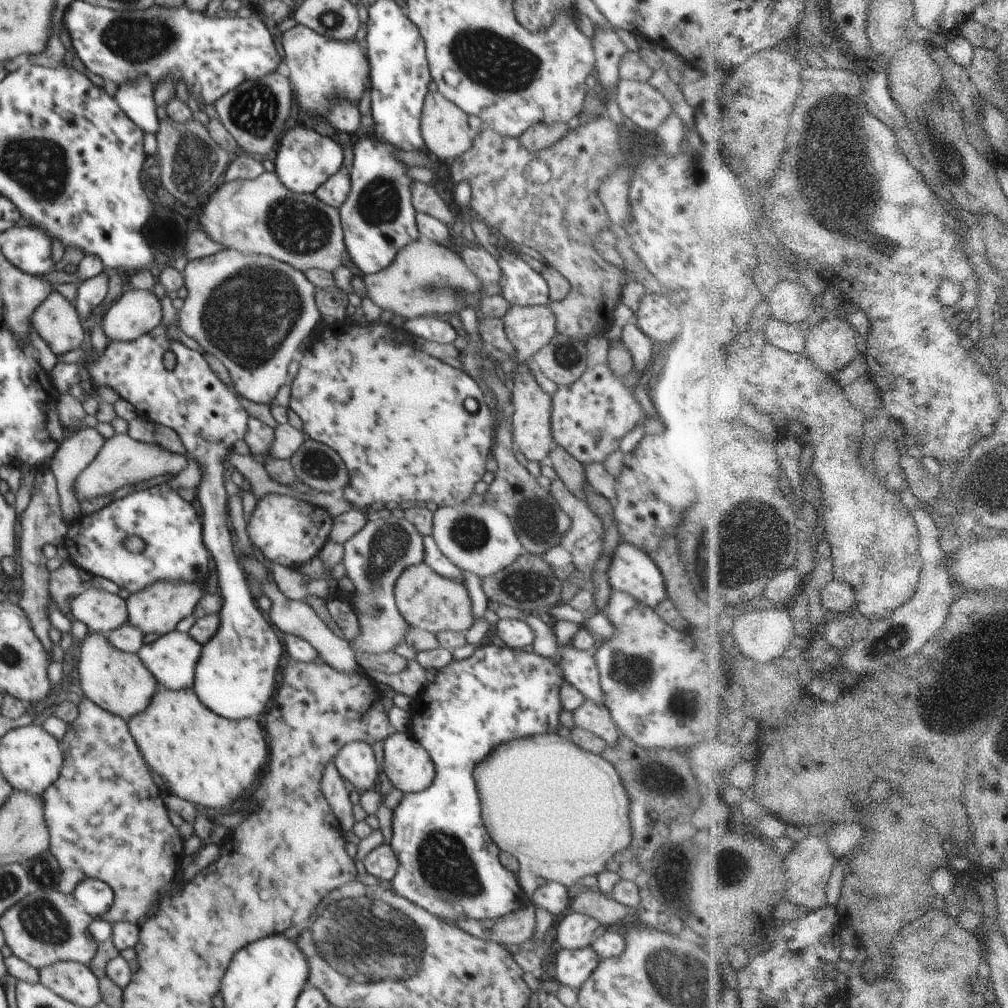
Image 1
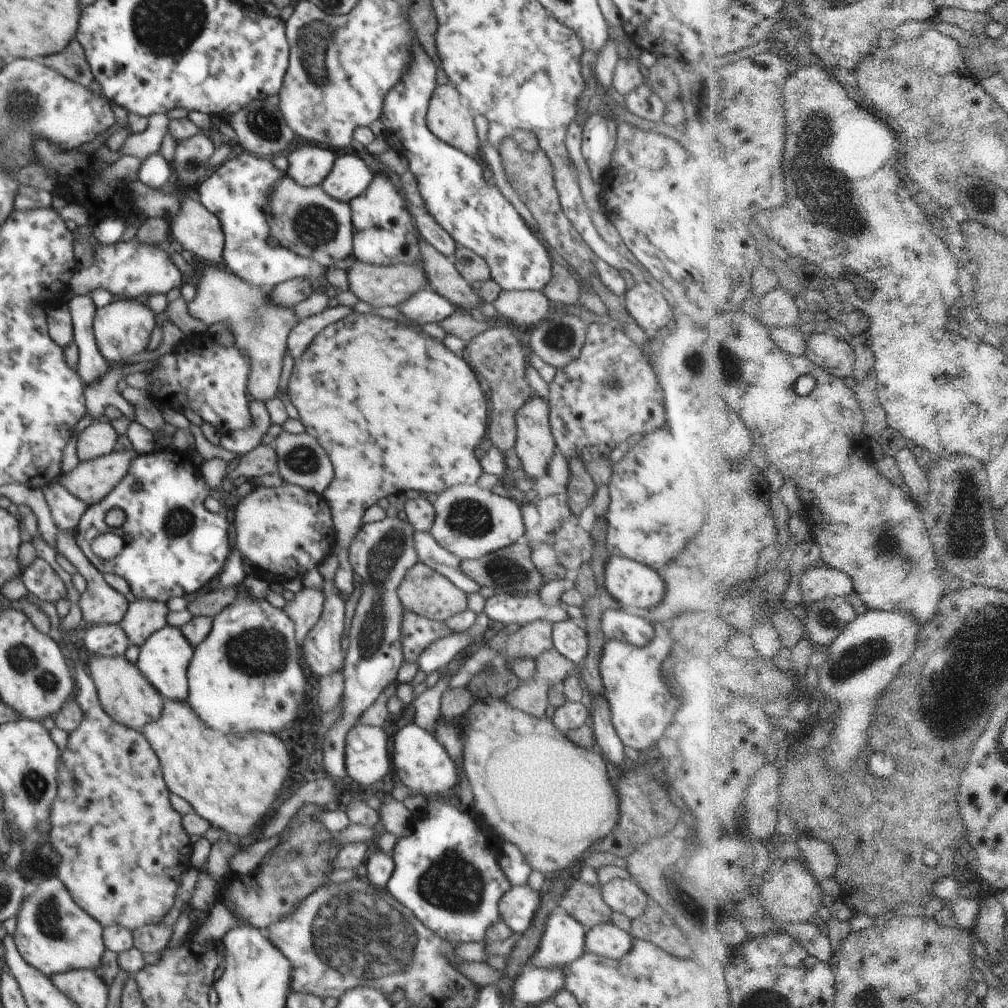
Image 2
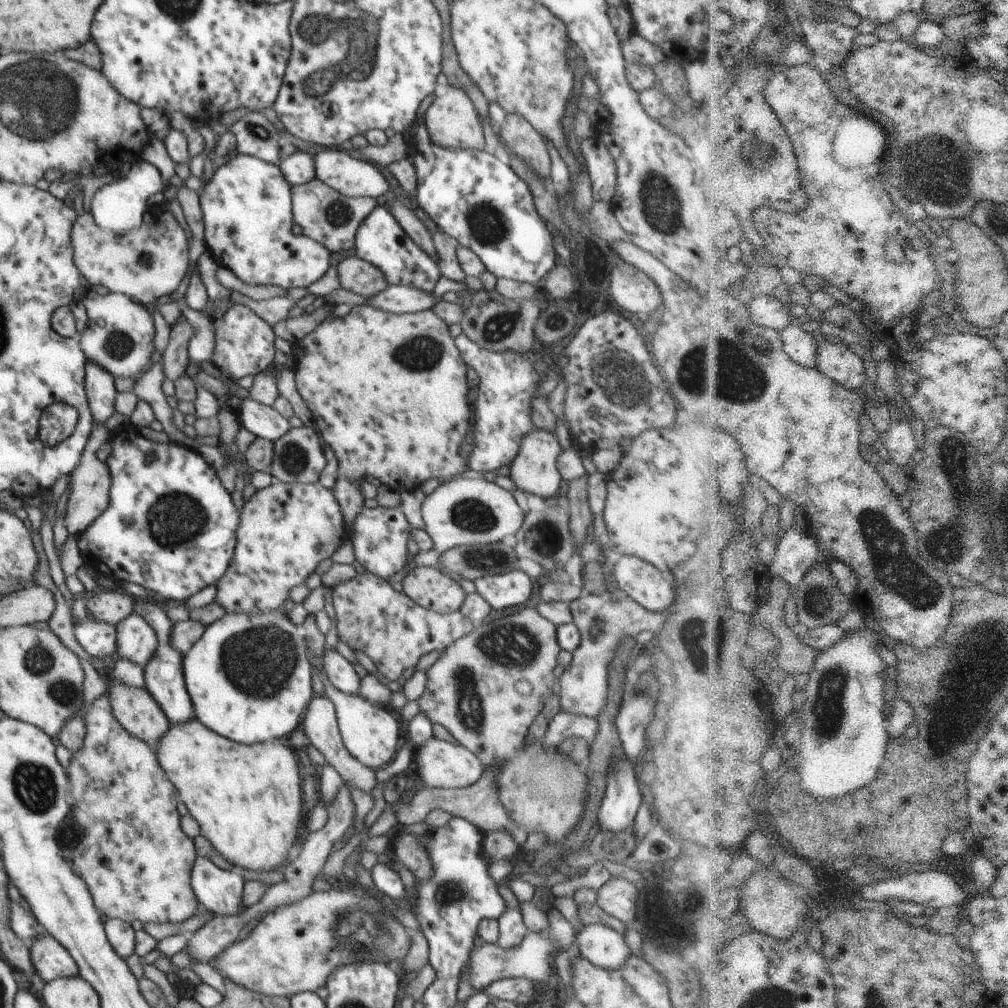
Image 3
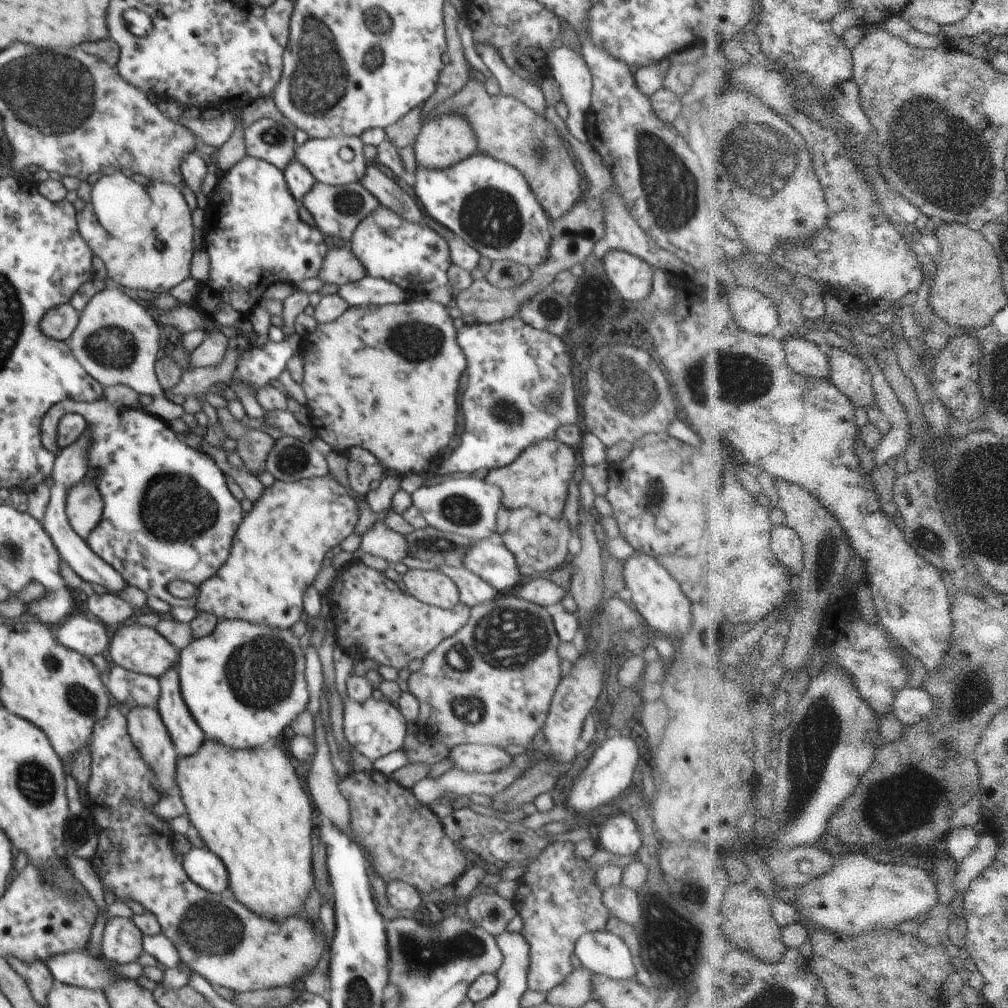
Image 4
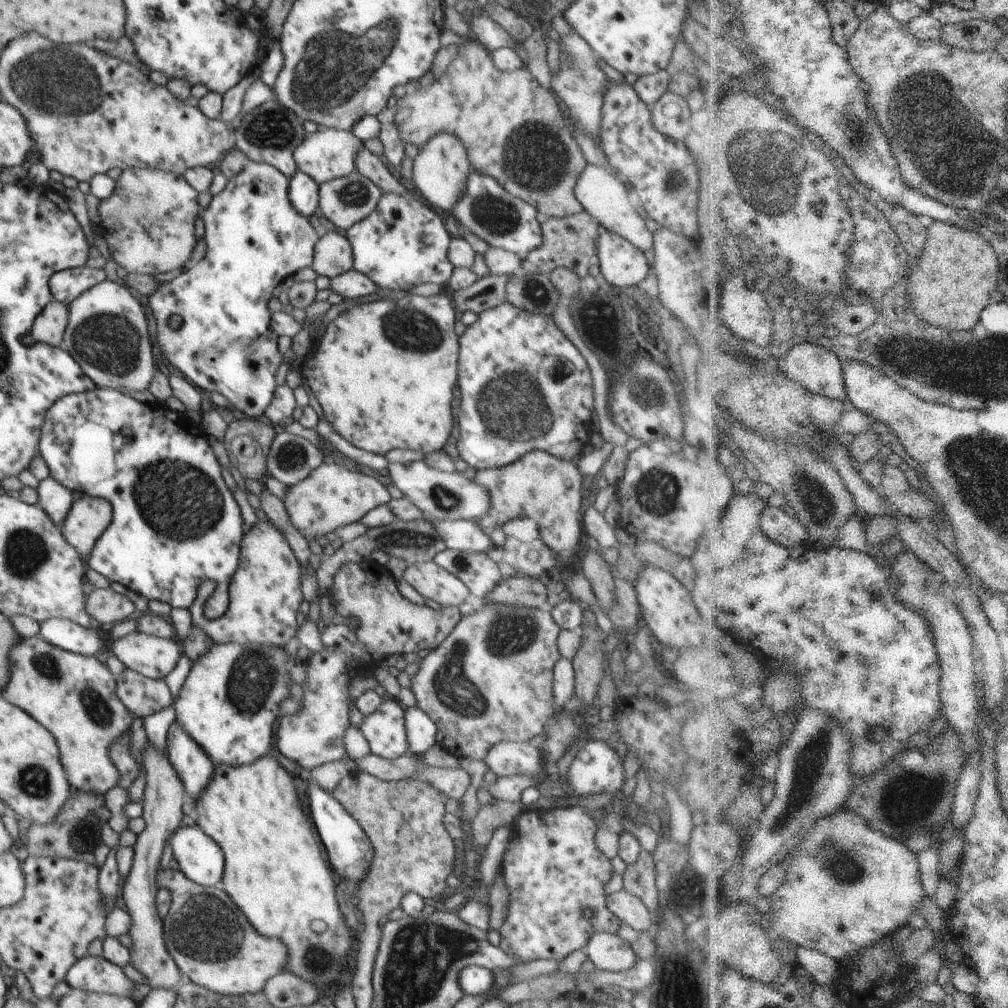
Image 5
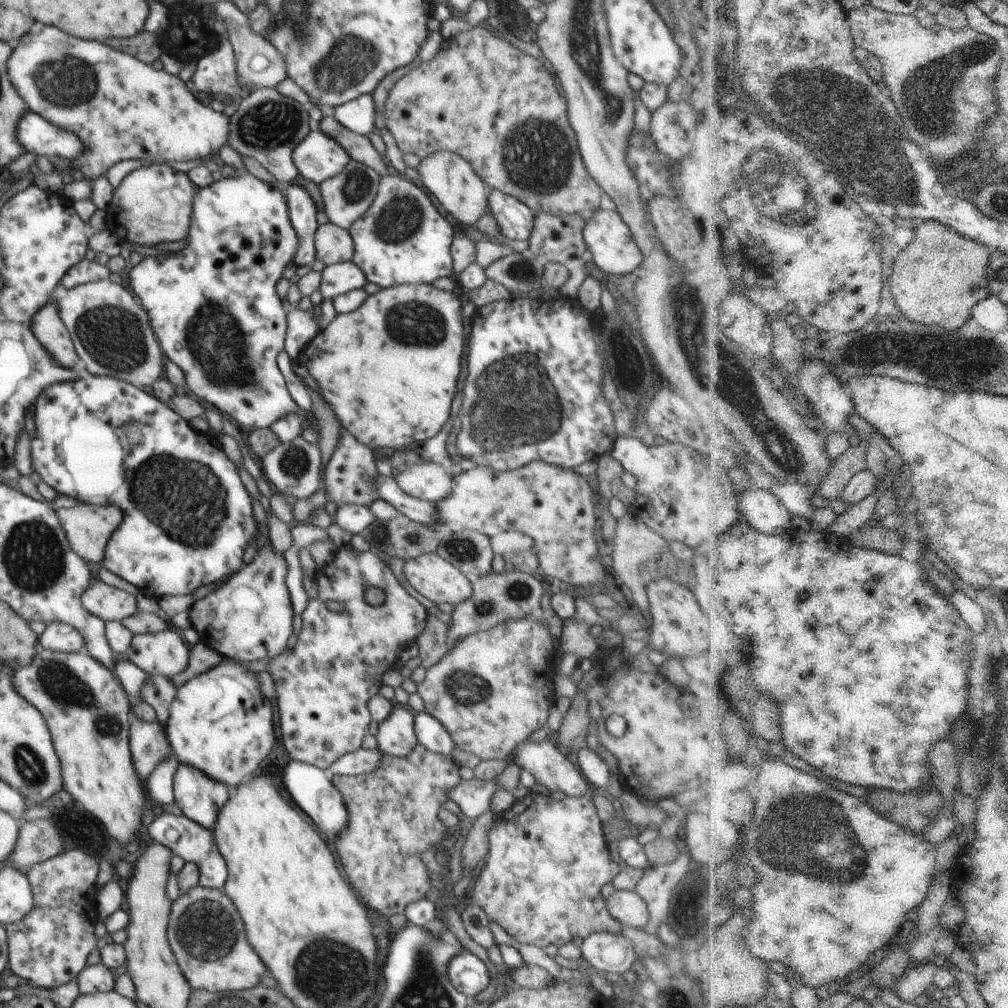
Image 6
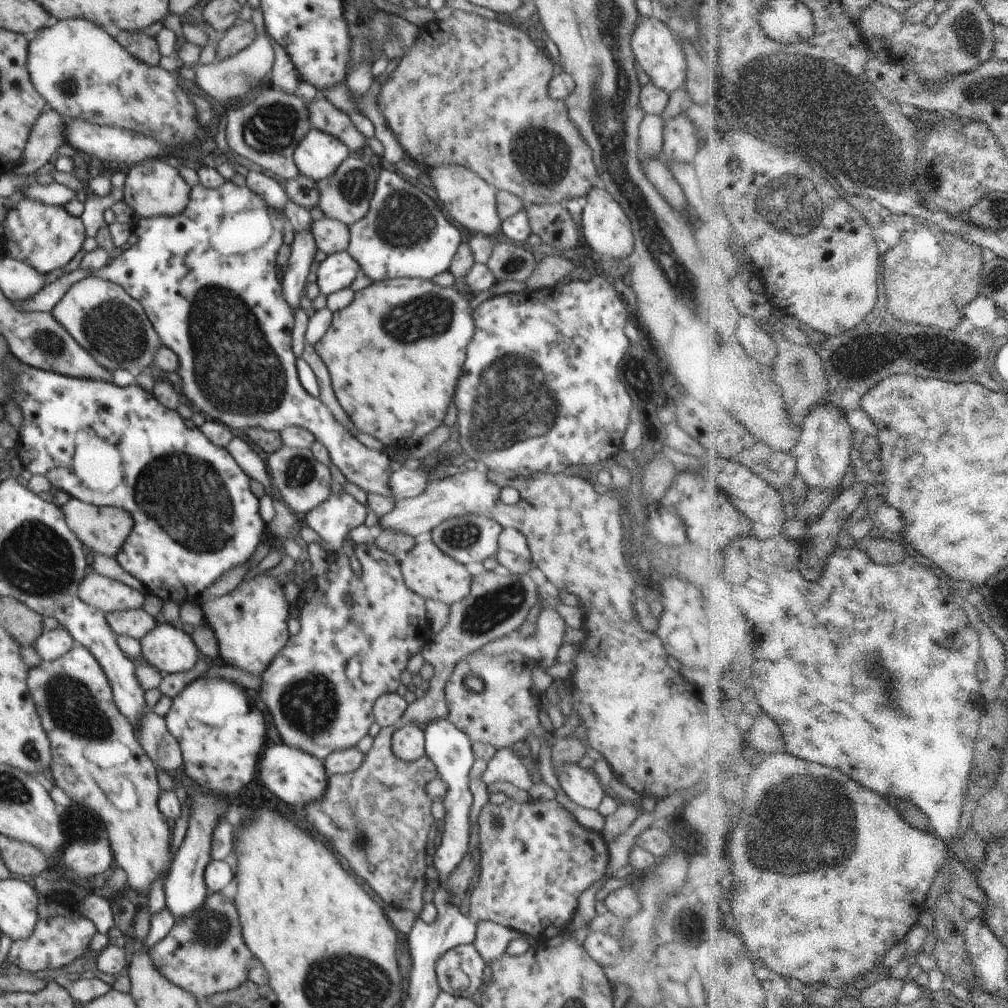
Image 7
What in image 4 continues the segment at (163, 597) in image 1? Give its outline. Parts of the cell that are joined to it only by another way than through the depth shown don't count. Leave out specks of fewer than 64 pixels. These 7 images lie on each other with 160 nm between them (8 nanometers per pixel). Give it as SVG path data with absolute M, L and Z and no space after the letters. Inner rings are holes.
M134 619L119 627L110 640L109 646L108 654L113 660L113 665L156 678L166 669L174 666L178 659L178 650L173 644L170 644L170 641L167 641L155 628L141 625Z

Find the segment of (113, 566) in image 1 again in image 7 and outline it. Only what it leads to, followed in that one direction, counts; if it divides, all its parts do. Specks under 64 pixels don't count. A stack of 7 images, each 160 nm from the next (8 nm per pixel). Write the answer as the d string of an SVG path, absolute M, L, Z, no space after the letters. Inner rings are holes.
M26 364L20 368L20 378L18 378L18 396L14 398L15 402L20 406L22 412L24 413L24 428L19 434L18 443L16 445L16 453L18 456L19 461L23 465L23 468L31 472L33 475L42 475L45 476L50 482L53 488L53 491L60 490L66 492L70 497L77 498L82 502L96 505L99 507L118 507L128 511L132 516L134 516L134 524L133 529L130 531L130 534L126 537L126 540L122 543L122 546L118 549L116 554L116 560L118 564L126 571L128 574L131 574L134 578L137 578L142 584L144 584L150 593L160 597L164 602L165 601L174 601L177 602L179 605L182 605L185 599L192 598L197 596L204 590L204 588L208 588L210 584L220 576L220 574L224 574L226 570L230 570L230 568L234 568L234 566L238 566L240 564L244 564L250 560L252 554L256 550L256 546L260 542L264 532L264 524L265 522L260 517L260 510L258 509L259 506L259 498L251 491L251 478L236 464L232 455L221 446L216 446L212 444L199 428L188 428L184 425L184 419L177 411L166 408L163 404L158 402L158 399L153 395L152 392L146 391L144 388L140 387L138 383L134 385L126 386L125 388L121 388L116 386L114 383L110 381L105 381L102 379L88 379L82 377L71 377L70 375L63 375L62 373L57 373L54 371L45 371L44 369L37 369L35 366L31 367Z

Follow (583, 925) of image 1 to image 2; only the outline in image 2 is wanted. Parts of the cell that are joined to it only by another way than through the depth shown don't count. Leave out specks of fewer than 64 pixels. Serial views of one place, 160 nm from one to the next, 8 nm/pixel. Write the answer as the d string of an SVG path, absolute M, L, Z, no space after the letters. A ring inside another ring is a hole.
M554 910L548 918L539 950L527 966L565 967L584 953L585 934L579 919L566 912Z

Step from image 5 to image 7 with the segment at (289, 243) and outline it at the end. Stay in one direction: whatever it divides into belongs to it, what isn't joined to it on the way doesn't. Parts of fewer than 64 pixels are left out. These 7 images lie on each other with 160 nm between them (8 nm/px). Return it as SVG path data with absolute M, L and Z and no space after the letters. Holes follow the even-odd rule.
M224 181L218 188L206 188L199 183L191 188L184 212L171 217L155 216L138 220L138 243L95 273L78 268L43 286L39 293L22 301L22 312L50 313L68 287L84 277L96 275L122 285L142 305L163 346L179 358L176 373L183 382L180 394L184 401L190 400L210 418L227 424L232 431L254 427L276 432L289 426L305 428L327 448L331 462L338 466L348 482L362 488L367 495L392 499L388 451L379 452L362 445L334 418L319 398L310 396L302 388L298 380L297 358L291 348L293 308L287 304L276 275L277 256L284 244L282 237L286 226L289 226L286 215L269 207L247 185L238 186L232 181Z

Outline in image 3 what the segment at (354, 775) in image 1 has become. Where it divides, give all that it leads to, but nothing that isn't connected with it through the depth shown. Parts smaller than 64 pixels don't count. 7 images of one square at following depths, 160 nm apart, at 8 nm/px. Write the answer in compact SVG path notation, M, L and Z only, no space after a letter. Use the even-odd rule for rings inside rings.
M310 652L309 658L311 664L318 666L320 670L324 696L334 703L339 731L346 750L366 768L377 771L388 766L393 761L392 758L398 748L398 724L392 714L388 713L383 706L377 706L359 694L349 695L339 691L335 686L332 686L330 679L325 675L323 658L313 659Z

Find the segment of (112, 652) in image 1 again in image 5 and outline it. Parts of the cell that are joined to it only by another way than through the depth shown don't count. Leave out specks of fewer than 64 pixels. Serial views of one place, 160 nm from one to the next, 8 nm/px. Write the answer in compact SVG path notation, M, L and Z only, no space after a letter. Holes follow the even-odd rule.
M150 741L145 744L142 755L143 770L145 771L146 786L144 787L143 818L146 823L144 831L137 835L134 849L133 865L123 884L121 904L126 905L133 920L130 936L133 946L130 948L131 964L149 980L150 987L166 987L174 989L180 980L180 970L172 956L167 951L163 939L163 920L157 913L155 905L156 870L160 865L164 842L170 834L176 831L184 813L182 807L187 796L178 773L168 755L159 751Z

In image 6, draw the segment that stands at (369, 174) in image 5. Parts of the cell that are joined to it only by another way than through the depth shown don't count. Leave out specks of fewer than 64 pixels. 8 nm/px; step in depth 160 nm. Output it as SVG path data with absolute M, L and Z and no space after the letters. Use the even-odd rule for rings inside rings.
M329 112L325 113L322 120L318 124L314 124L314 127L320 129L320 132L324 132L326 136L330 136L351 160L358 160L358 162L374 168L380 177L387 174L382 156L372 146L367 136L347 130Z

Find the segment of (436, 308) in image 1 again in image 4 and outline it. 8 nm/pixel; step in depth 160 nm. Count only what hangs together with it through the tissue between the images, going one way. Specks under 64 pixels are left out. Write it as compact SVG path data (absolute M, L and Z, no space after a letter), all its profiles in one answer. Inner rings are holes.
M348 246L329 249L319 276L325 283L345 285L369 276Z

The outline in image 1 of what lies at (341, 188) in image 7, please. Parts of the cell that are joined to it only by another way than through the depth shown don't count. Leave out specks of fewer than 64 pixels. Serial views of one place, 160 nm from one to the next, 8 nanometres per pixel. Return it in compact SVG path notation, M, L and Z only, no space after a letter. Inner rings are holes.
M264 171L262 175L253 179L240 179L234 182L222 183L207 199L203 206L198 211L198 226L197 229L204 231L204 234L222 244L224 249L203 257L190 261L185 271L182 273L182 278L185 281L188 295L184 299L183 306L177 311L179 316L179 328L183 334L190 336L192 340L196 340L198 346L204 350L206 354L214 354L226 366L234 383L235 390L244 398L252 400L252 402L270 404L274 400L278 389L284 386L287 381L288 365L290 364L293 354L300 346L304 338L308 337L314 328L318 327L321 322L321 314L319 313L315 294L317 293L314 284L304 275L306 270L310 268L320 268L320 270L334 270L342 262L342 256L347 250L344 240L344 230L341 225L339 209L332 208L324 204L315 193L312 194L296 194L288 190L278 175L272 171Z

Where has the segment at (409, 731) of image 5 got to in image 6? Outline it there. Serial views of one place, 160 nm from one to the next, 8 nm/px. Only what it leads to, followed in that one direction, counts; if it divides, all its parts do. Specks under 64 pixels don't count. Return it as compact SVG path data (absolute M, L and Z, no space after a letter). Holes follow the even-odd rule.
M428 712L414 713L414 731L419 745L435 754L455 760L453 750L458 749L454 744L452 734Z

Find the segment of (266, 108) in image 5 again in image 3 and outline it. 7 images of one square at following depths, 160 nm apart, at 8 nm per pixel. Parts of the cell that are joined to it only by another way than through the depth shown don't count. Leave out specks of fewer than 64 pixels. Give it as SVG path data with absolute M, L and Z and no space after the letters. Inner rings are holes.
M250 114L230 130L237 138L239 154L252 155L269 163L280 161L282 137L262 114Z

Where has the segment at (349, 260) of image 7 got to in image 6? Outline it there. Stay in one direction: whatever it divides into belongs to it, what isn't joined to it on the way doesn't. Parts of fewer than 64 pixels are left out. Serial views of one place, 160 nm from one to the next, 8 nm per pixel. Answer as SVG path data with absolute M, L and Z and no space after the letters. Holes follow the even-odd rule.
M351 261L332 264L321 272L319 291L324 300L334 300L342 294L366 286L366 276ZM288 306L287 322L285 352L290 356L290 359L296 360L320 332L318 320L314 318L314 306L307 310Z

